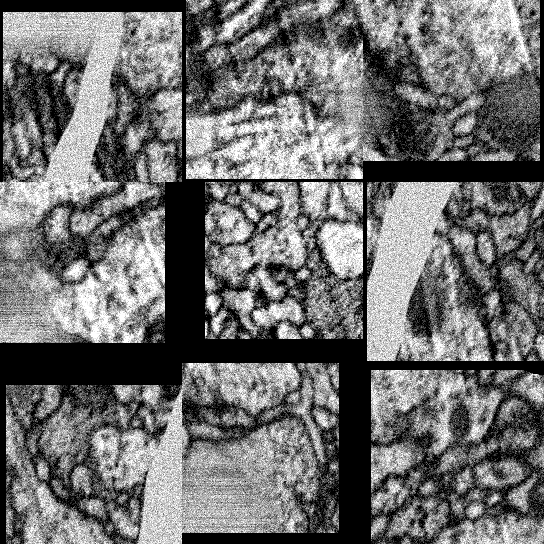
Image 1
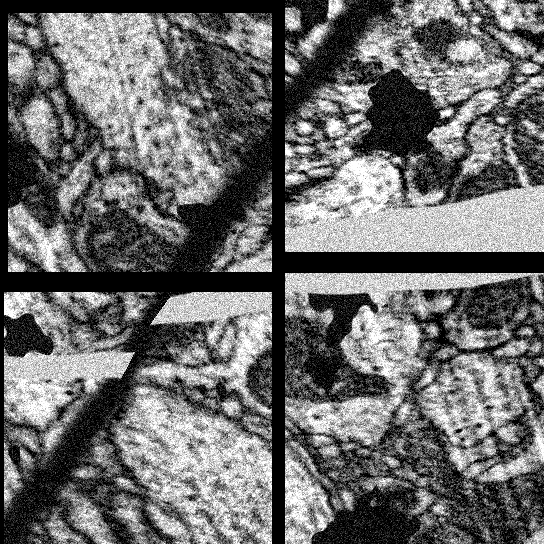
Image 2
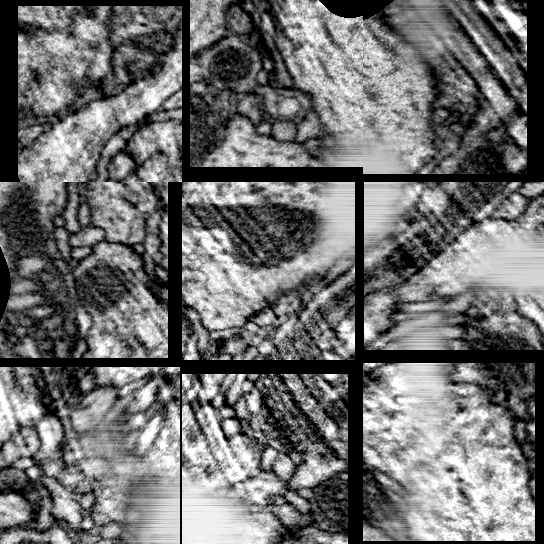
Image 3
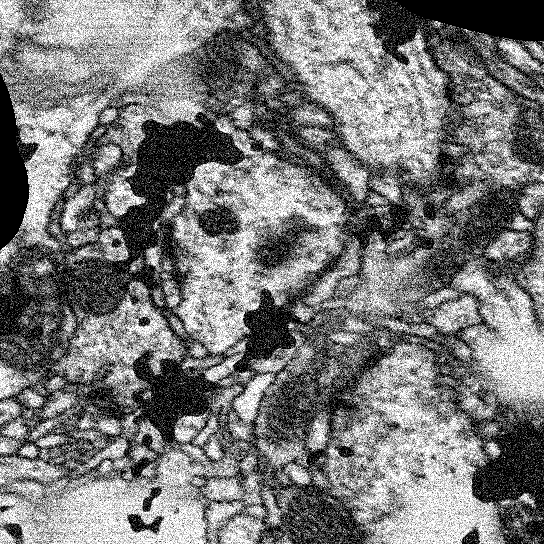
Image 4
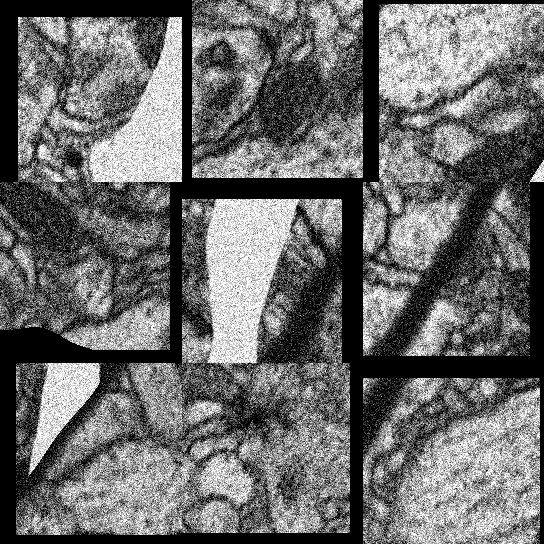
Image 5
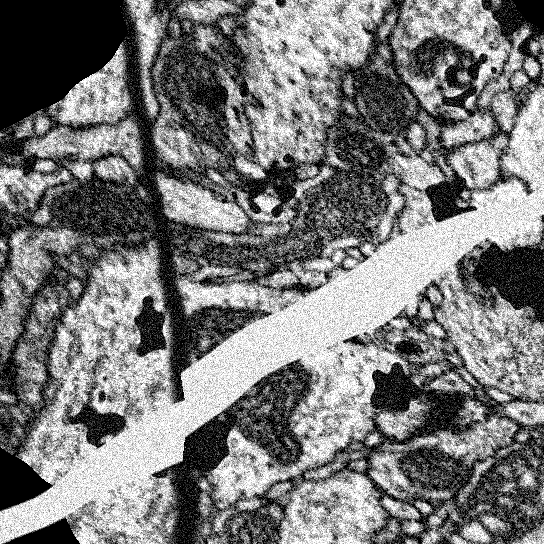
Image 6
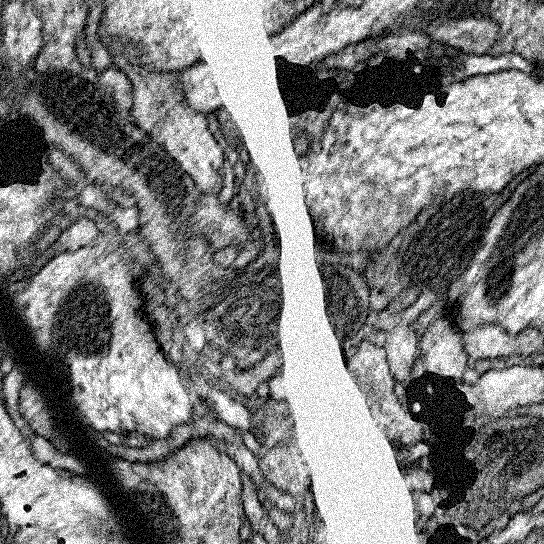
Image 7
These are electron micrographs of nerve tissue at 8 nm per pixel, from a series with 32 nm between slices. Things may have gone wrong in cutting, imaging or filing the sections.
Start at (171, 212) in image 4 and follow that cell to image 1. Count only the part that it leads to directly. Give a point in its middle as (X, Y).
(144, 412)

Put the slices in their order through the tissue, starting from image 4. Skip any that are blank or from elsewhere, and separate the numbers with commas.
4, 1, 7, 3, 5, 6, 2

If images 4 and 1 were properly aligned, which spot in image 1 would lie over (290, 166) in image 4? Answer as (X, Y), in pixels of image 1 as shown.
(111, 251)

